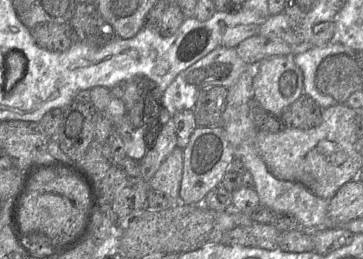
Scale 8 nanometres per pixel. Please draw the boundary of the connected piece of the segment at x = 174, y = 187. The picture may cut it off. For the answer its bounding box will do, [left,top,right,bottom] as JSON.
[149,146,183,202]

